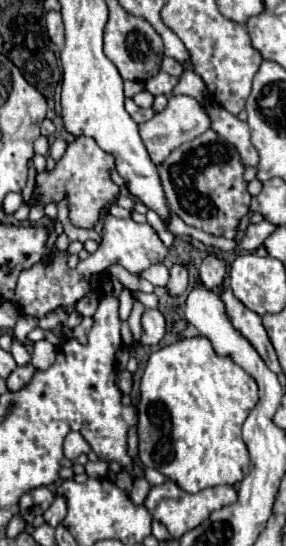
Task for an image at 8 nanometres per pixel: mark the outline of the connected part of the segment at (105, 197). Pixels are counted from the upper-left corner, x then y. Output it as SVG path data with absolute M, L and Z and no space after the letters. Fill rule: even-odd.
M79 136L73 144L69 144L65 156L57 162L53 172L37 174L37 190L43 194L43 204L59 202L63 198L69 200L69 216L77 228L93 228L99 222L101 212L107 204L115 202L119 188L109 180L107 170L113 168L111 156L107 156L91 138Z

